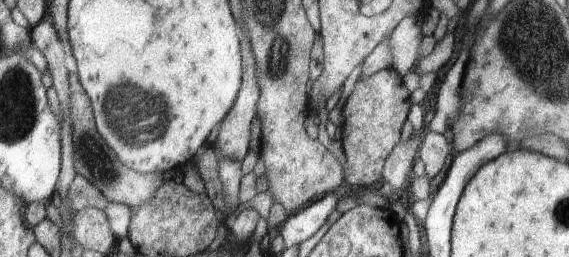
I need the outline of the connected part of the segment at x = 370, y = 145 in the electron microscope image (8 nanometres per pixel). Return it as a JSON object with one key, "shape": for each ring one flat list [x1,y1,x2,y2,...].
{"shape":[[391,68,356,80,340,108,343,122,337,133,345,157,343,178,347,184,367,186,380,180,386,154,400,142,400,130,411,105,409,95,401,77]]}

